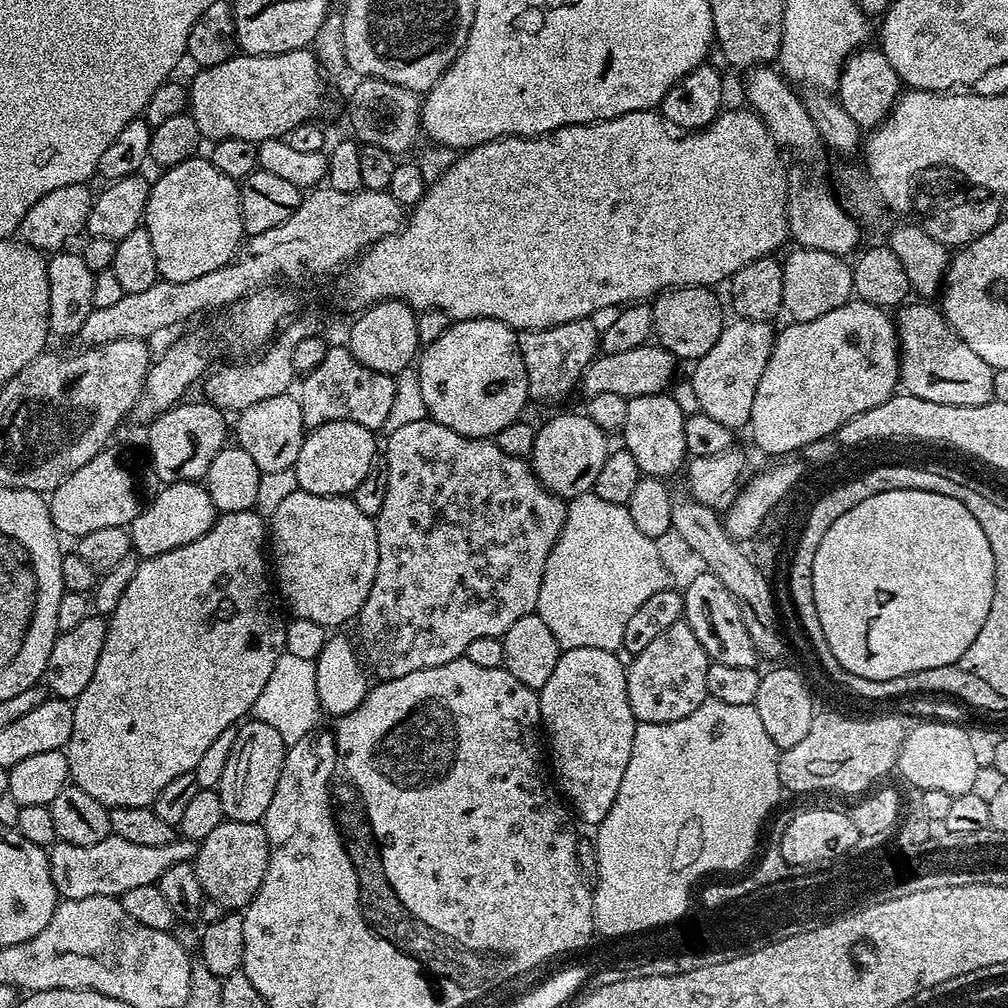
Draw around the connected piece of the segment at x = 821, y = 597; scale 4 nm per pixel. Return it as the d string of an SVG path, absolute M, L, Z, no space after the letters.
M886 490L882 494L874 494L874 498L865 498L858 502L858 506L846 510L842 518L834 518L814 554L814 606L822 622L822 634L826 634L826 642L830 642L834 658L848 664L854 672L914 674L918 670L934 670L938 666L956 664L966 654L970 642L978 638L978 630L982 630L986 614L990 614L990 598L994 598L994 554L990 550L990 542L986 542L986 534L982 534L978 518L974 518L974 514L970 514L958 498L950 498L946 494L926 490Z

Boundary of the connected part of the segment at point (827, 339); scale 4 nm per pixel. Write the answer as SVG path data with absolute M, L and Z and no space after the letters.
M853 298L847 300L838 310L830 310L830 314L822 314L822 318L814 318L814 322L792 322L789 328L780 328L776 334L776 341L770 354L770 362L766 362L766 370L762 370L762 382L758 382L758 390L754 394L754 406L752 407L752 440L764 452L776 456L772 458L784 458L787 452L794 453L815 440L829 439L850 418L863 414L865 410L874 410L874 406L882 406L882 402L894 395L898 388L900 378L900 362L898 359L898 341L896 339L896 326L893 317L885 309L874 306L870 302Z

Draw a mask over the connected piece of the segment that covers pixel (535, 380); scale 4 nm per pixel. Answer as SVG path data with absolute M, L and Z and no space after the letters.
M591 319L575 320L559 324L553 328L530 328L519 333L520 353L526 366L528 394L535 400L564 400L572 391L577 391L580 377L588 363L596 359L600 347L600 333L596 331Z

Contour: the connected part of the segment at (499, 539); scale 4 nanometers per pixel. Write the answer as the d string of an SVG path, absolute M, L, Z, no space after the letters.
M431 418L401 426L398 430L387 433L386 439L388 441L385 444L383 441L382 444L382 467L386 470L386 499L382 502L382 510L374 518L378 534L378 574L374 574L374 586L370 586L370 594L358 617L358 644L366 657L367 667L371 671L373 668L380 680L393 680L402 678L405 674L414 674L414 670L426 670L430 666L442 666L451 660L461 659L470 642L475 642L477 638L503 637L504 632L510 630L514 622L518 622L518 618L533 615L538 602L538 590L542 590L546 558L550 558L550 550L554 542L558 542L558 534L562 534L568 506L561 497L555 496L540 485L527 459L503 453L491 439L471 439Z

